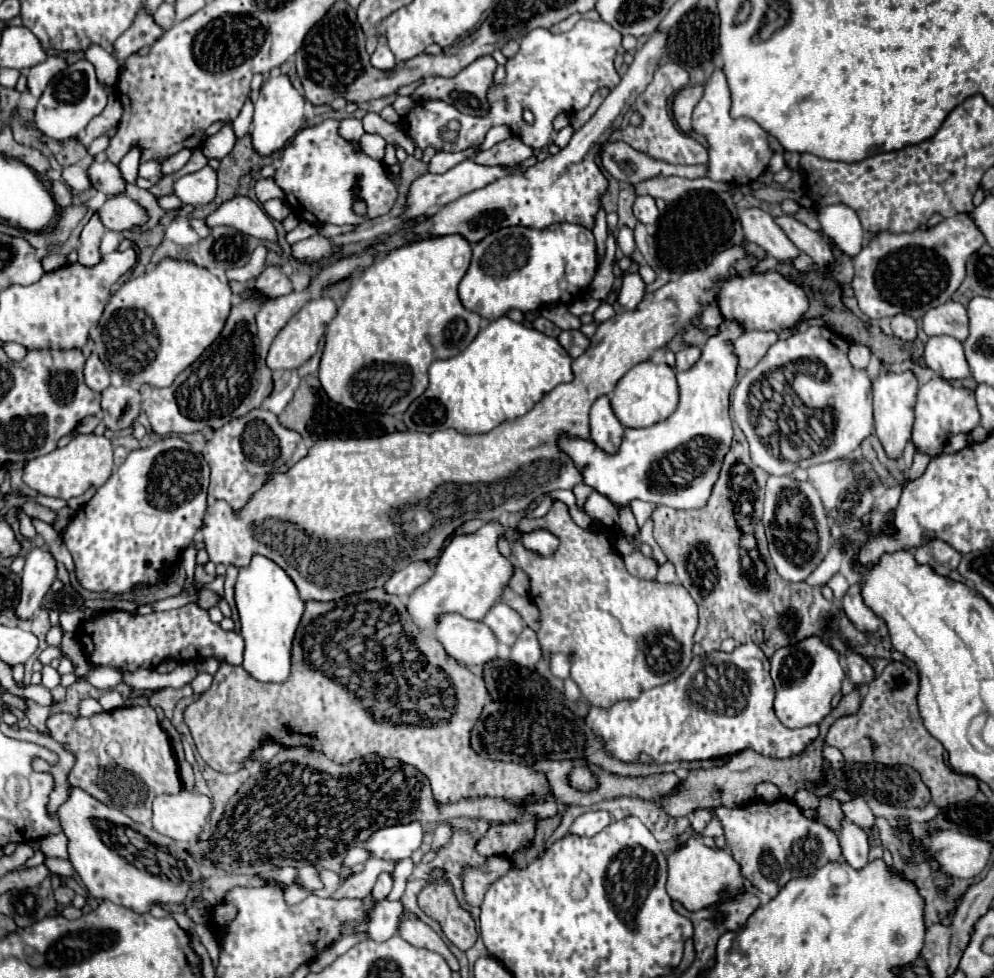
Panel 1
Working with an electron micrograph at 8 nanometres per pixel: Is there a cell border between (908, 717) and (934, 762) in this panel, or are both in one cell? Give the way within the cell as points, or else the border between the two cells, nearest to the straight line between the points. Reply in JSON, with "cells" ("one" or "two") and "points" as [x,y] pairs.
{"cells":"one","points":[[908,746]]}

